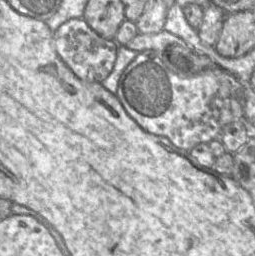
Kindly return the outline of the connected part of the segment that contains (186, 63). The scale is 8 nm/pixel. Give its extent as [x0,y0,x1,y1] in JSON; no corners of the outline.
[125,30,220,78]

